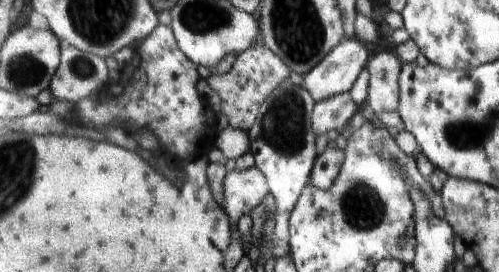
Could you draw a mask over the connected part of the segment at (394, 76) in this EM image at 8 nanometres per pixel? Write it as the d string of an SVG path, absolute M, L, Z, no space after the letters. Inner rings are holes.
M376 52L368 62L370 76L370 98L368 106L372 112L398 112L400 108L400 78L404 62L398 54Z

